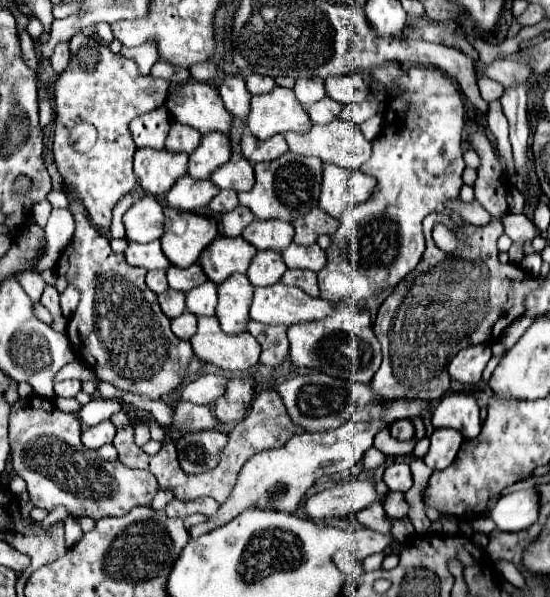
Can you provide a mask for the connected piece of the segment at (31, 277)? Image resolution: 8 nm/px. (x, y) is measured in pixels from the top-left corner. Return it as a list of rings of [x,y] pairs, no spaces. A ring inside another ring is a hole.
[[[21,274],[21,276],[17,276],[17,280],[21,280],[23,290],[29,294],[29,298],[31,298],[33,302],[41,298],[43,288],[47,286],[39,274]]]

